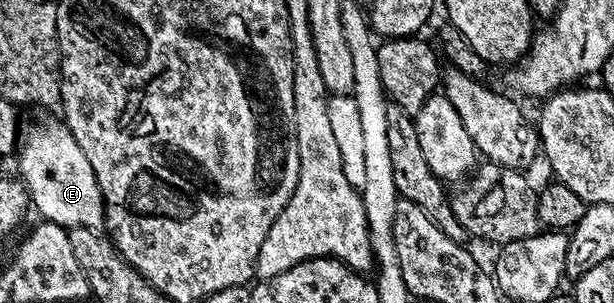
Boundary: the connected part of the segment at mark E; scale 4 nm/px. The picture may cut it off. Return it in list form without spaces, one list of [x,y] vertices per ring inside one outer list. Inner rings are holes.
[[[57,116],[46,117],[40,125],[25,130],[20,145],[18,169],[20,180],[30,195],[30,205],[43,221],[51,221],[67,231],[71,229],[101,230],[106,224],[106,204],[96,181],[96,171],[88,163],[88,155],[80,151],[80,143],[70,134],[70,128]]]

